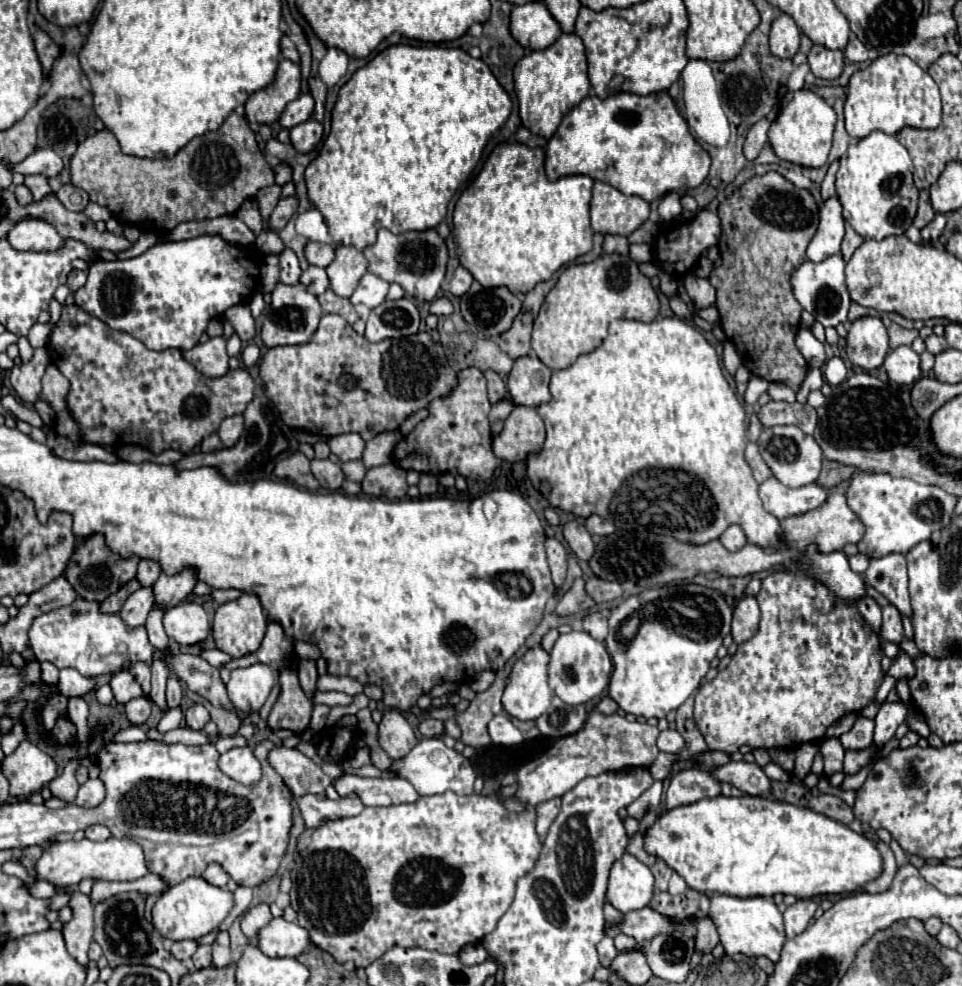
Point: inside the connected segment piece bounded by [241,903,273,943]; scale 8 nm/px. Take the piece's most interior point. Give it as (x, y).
(259, 916)

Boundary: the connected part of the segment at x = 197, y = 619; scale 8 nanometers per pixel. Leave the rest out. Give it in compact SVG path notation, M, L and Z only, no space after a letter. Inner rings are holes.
M183 601L169 607L163 617L165 633L179 645L193 645L211 635L211 623L205 609L193 601Z

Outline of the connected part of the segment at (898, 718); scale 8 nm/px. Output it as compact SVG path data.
M881 703L879 713L875 717L875 739L873 743L881 749L897 731L897 727L905 721L907 707L901 703Z

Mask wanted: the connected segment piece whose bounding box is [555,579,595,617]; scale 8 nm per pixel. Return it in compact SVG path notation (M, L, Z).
M575 579L573 587L559 599L559 603L555 607L555 613L561 615L561 617L567 617L567 615L575 615L579 611L591 609L593 605L595 605L593 599L585 593L585 581Z

